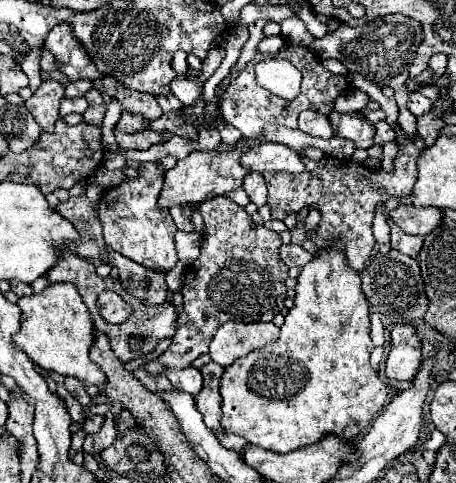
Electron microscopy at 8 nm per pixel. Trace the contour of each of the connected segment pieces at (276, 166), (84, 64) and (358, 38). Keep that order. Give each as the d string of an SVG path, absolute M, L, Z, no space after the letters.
M263 142L255 144L241 156L243 166L249 166L255 172L305 172L305 164L299 152L285 144L273 144L273 142Z
M57 24L45 38L45 48L55 56L57 66L71 82L81 78L97 80L103 74L95 68L91 56L85 52L85 46L75 38L71 24Z
M391 14L379 20L371 20L357 28L341 24L329 36L315 40L311 44L311 50L319 58L337 58L349 72L359 72L361 76L365 76L369 82L377 84L379 88L391 86L395 90L395 100L399 107L398 123L408 138L412 139L417 133L417 118L407 108L405 82L409 78L409 66L415 60L415 54L421 42L423 42L423 26L419 22L403 14Z

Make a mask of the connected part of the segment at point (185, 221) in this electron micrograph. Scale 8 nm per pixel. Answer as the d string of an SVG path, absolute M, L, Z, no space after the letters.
M177 204L169 212L171 212L171 216L173 216L173 220L175 220L179 230L193 232L193 226L191 226L191 212L193 212L193 208L189 204Z

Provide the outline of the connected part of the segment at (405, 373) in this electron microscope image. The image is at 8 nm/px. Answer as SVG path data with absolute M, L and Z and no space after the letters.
M395 324L391 330L391 350L385 360L385 376L389 380L399 380L399 382L413 380L423 360L419 348L421 340L413 332L413 328Z

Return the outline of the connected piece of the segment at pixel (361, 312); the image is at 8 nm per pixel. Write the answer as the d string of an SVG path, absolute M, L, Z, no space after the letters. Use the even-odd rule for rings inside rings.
M335 246L319 248L313 260L301 268L295 292L295 306L287 312L279 338L235 360L221 376L221 426L231 434L247 438L249 444L277 454L315 444L327 434L353 440L387 404L387 384L375 374L369 362L375 348L371 342L369 304L361 292L359 272L347 264L345 250Z

